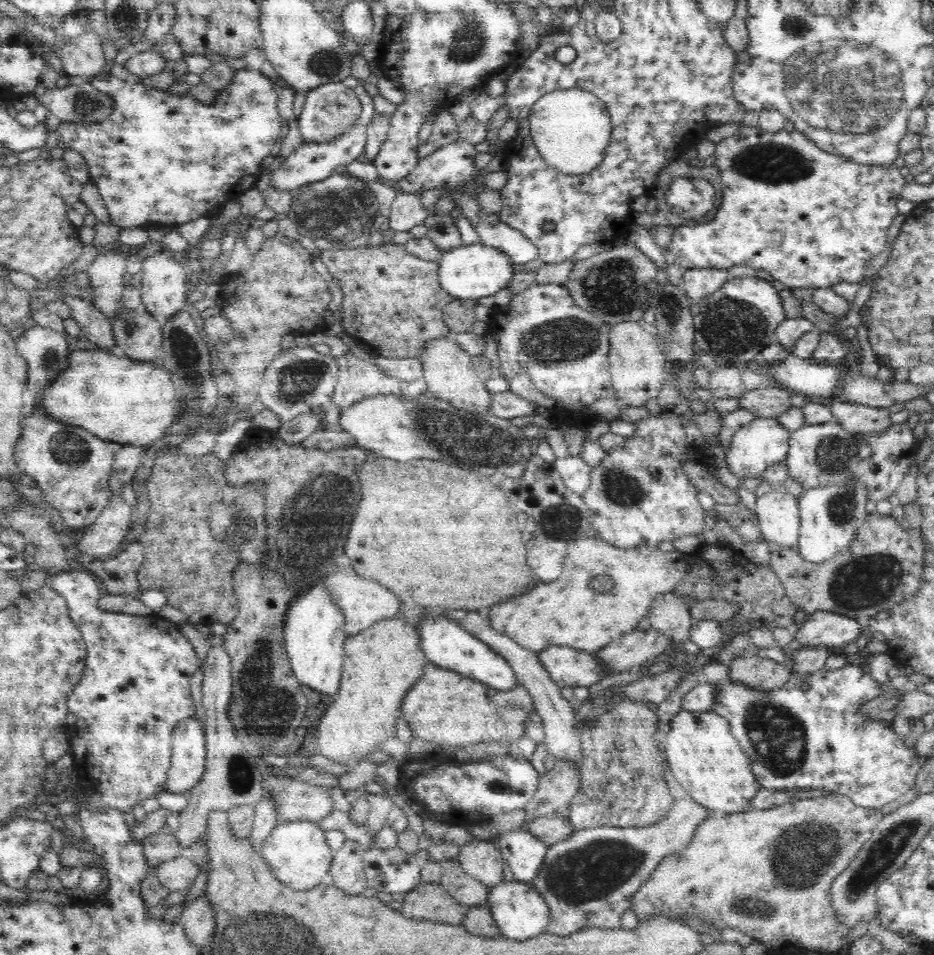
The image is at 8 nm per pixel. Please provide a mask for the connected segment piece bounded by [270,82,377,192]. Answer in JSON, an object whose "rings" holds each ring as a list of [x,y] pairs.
{"rings":[[[360,82],[354,90],[362,105],[358,120],[346,132],[332,140],[315,143],[304,142],[300,145],[297,150],[294,150],[285,158],[281,167],[273,172],[270,183],[272,187],[281,190],[281,192],[292,192],[305,184],[315,183],[329,177],[334,173],[334,168],[340,166],[340,164],[348,165],[352,161],[362,160],[367,142],[367,126],[377,112],[374,105],[372,105],[372,97],[368,95],[363,87],[363,82]]]}

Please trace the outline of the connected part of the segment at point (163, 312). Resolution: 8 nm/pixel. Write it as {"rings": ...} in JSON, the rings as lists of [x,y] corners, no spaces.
{"rings":[[[166,250],[144,258],[141,273],[142,280],[140,280],[140,284],[142,286],[139,290],[144,310],[160,321],[170,318],[178,311],[183,310],[183,307],[187,304],[189,293],[184,262],[176,262],[172,254]]]}

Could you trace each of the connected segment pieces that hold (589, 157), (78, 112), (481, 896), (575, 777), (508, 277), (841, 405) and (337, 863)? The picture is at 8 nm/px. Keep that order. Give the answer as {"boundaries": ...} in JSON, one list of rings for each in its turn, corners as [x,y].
{"boundaries":[[[[582,89],[557,90],[534,104],[529,116],[529,134],[544,160],[560,172],[579,175],[596,168],[611,139],[611,118],[606,105]]],[[[90,80],[80,85],[47,89],[39,97],[39,104],[51,112],[52,122],[73,122],[74,124],[94,124],[112,114],[114,99],[100,93]]],[[[457,858],[444,859],[439,863],[443,868],[441,885],[458,903],[469,907],[487,906],[489,889],[486,884],[466,874]]],[[[557,760],[552,769],[539,777],[538,788],[532,799],[525,806],[526,820],[536,819],[542,816],[552,816],[562,806],[570,806],[574,796],[580,791],[581,775],[580,768],[573,766],[573,761]]],[[[483,243],[460,245],[448,250],[438,262],[438,279],[441,287],[456,299],[477,300],[496,294],[508,286],[514,276],[514,262],[500,249]]],[[[828,399],[828,403],[836,422],[852,435],[869,435],[887,431],[891,426],[888,407],[874,408],[865,404],[841,402]]],[[[346,841],[333,853],[330,868],[333,885],[348,894],[358,894],[367,886],[363,873],[363,854],[365,847],[355,841]]]]}

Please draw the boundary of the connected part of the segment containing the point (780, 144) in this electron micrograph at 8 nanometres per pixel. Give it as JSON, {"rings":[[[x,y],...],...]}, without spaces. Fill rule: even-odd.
{"rings":[[[740,124],[737,132],[731,137],[724,139],[716,144],[715,166],[720,169],[722,187],[722,204],[718,208],[716,215],[712,217],[710,222],[704,224],[691,224],[676,227],[672,236],[672,242],[669,249],[672,254],[676,255],[677,263],[685,269],[692,268],[718,268],[731,270],[735,265],[748,265],[754,269],[768,271],[775,280],[780,280],[788,288],[828,288],[840,282],[854,282],[857,285],[865,276],[867,267],[871,261],[879,256],[884,250],[888,240],[888,229],[892,226],[894,218],[899,215],[897,212],[897,203],[901,200],[901,193],[906,180],[900,173],[900,169],[890,166],[876,166],[872,164],[858,164],[852,162],[840,154],[828,154],[820,148],[816,148],[813,142],[797,131],[790,132],[784,129],[780,132],[766,132],[759,126],[747,127]]]}

